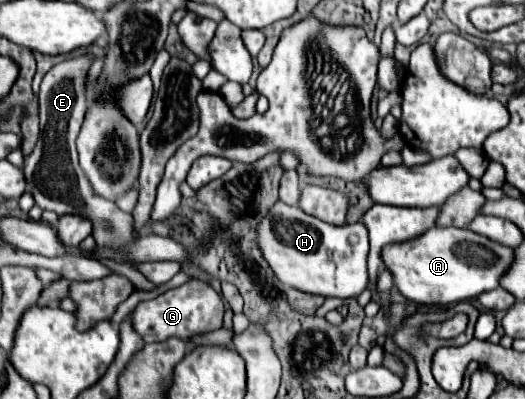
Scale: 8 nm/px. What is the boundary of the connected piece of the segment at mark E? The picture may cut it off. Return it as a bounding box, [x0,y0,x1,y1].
[24,53,138,245]

